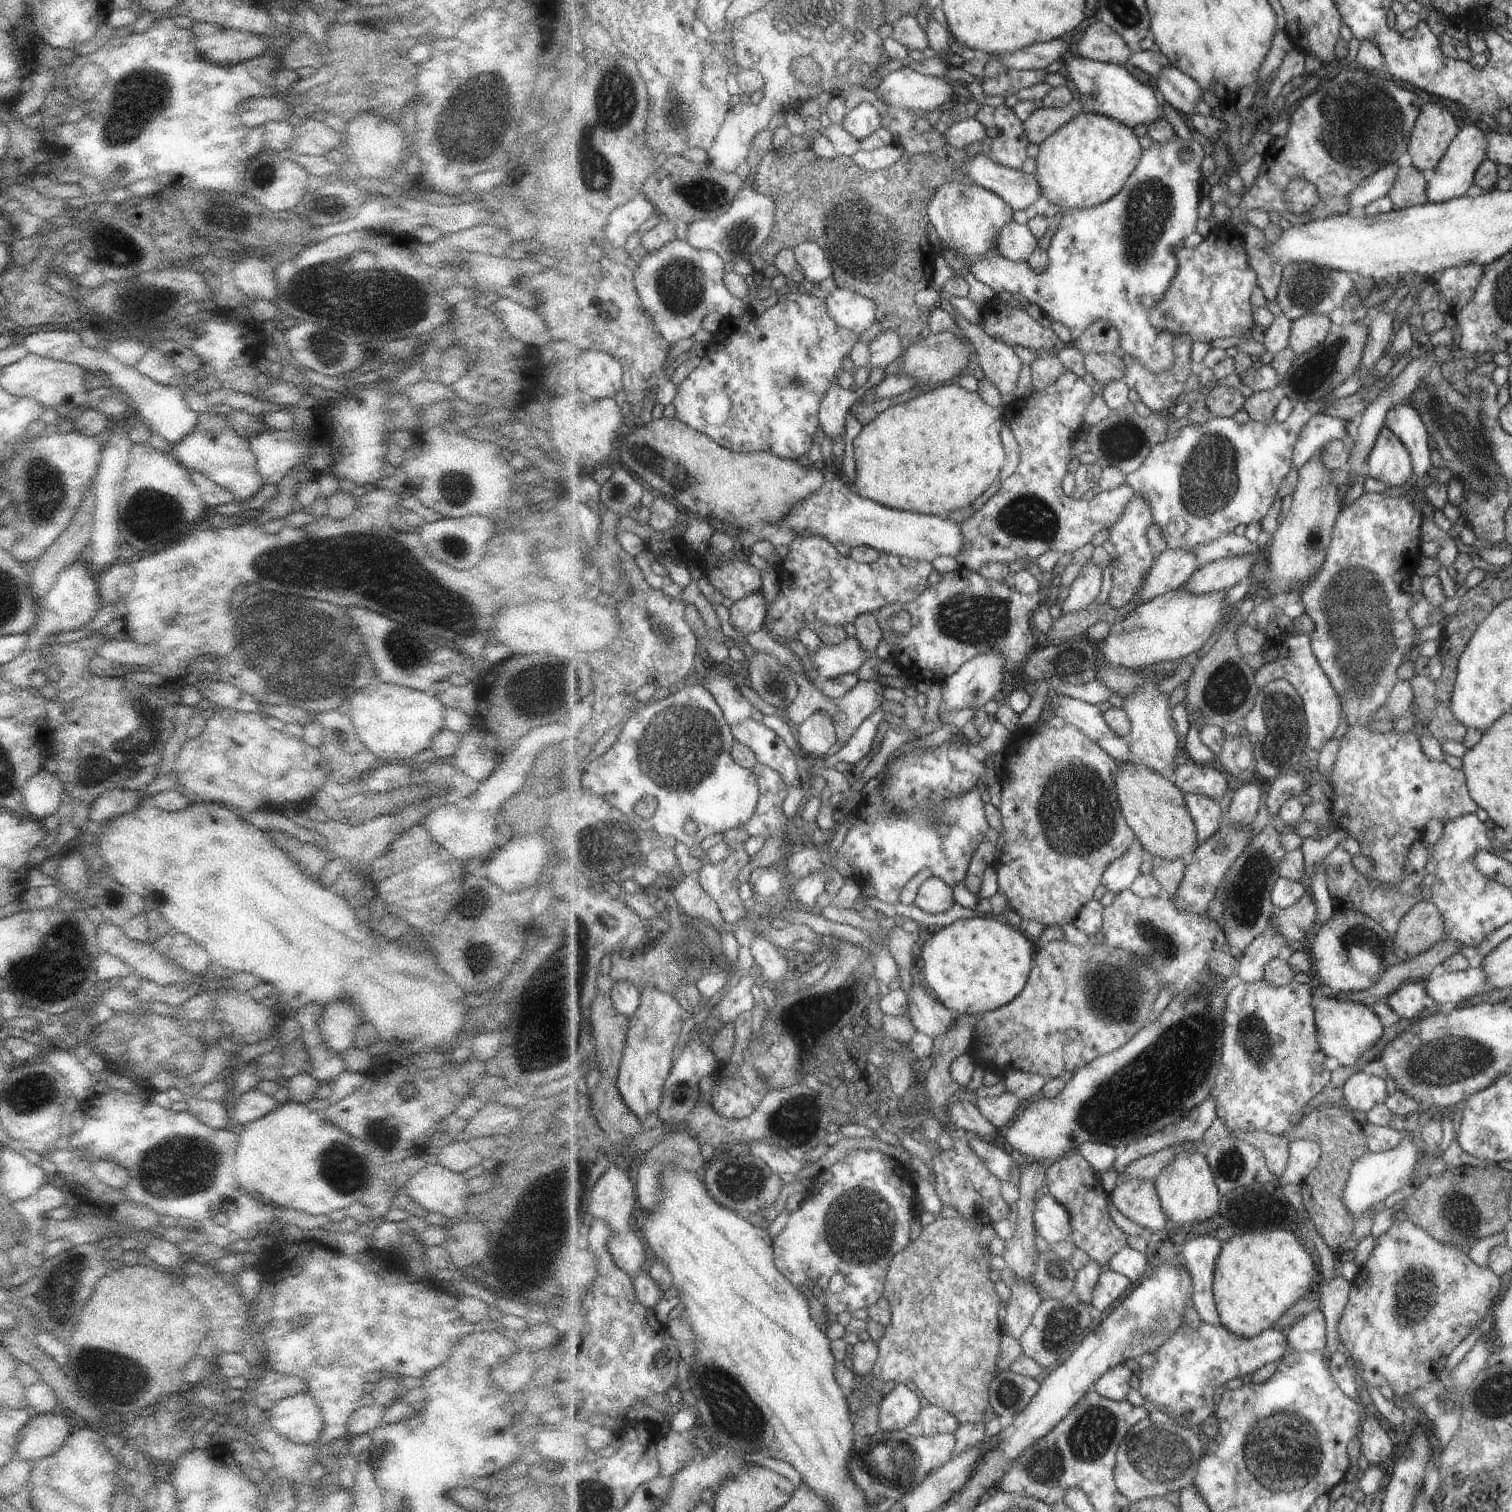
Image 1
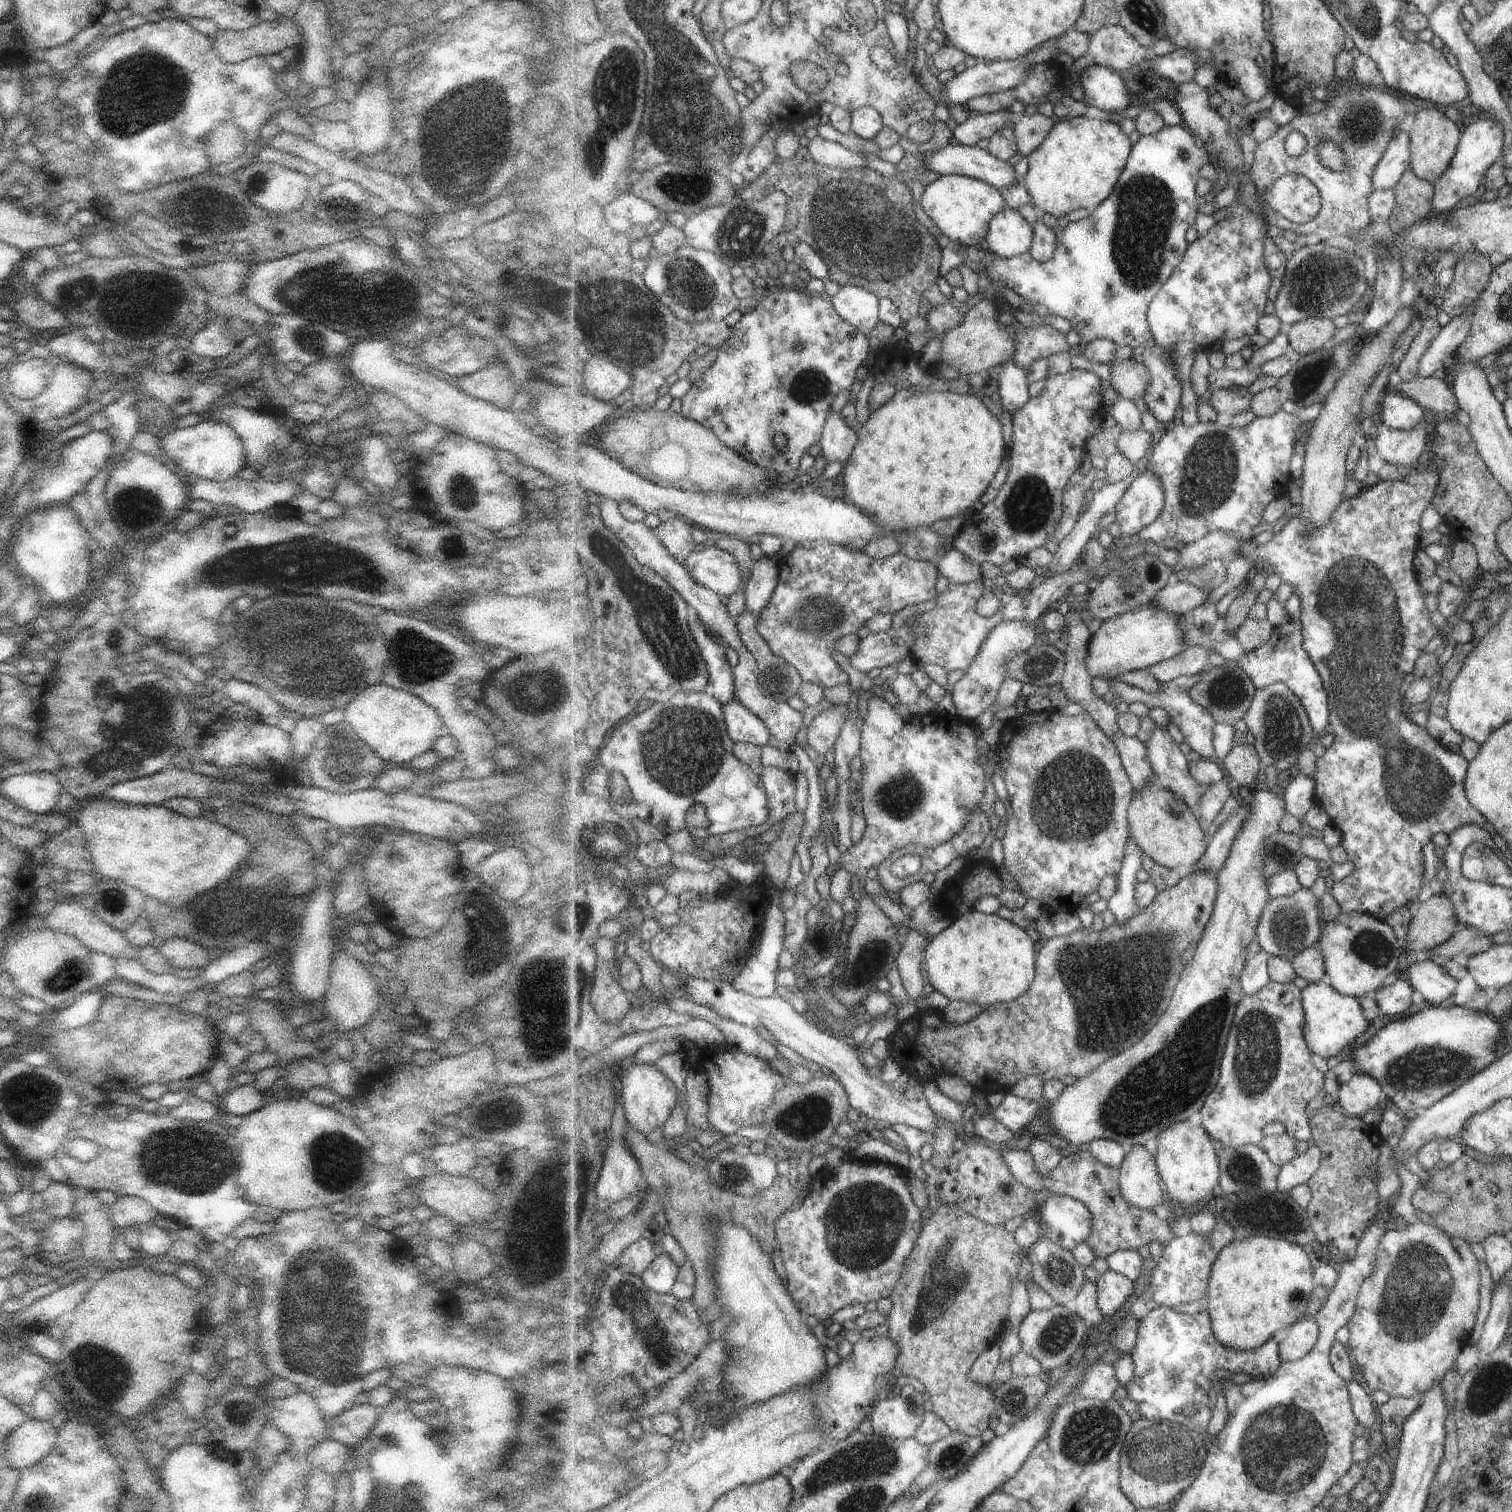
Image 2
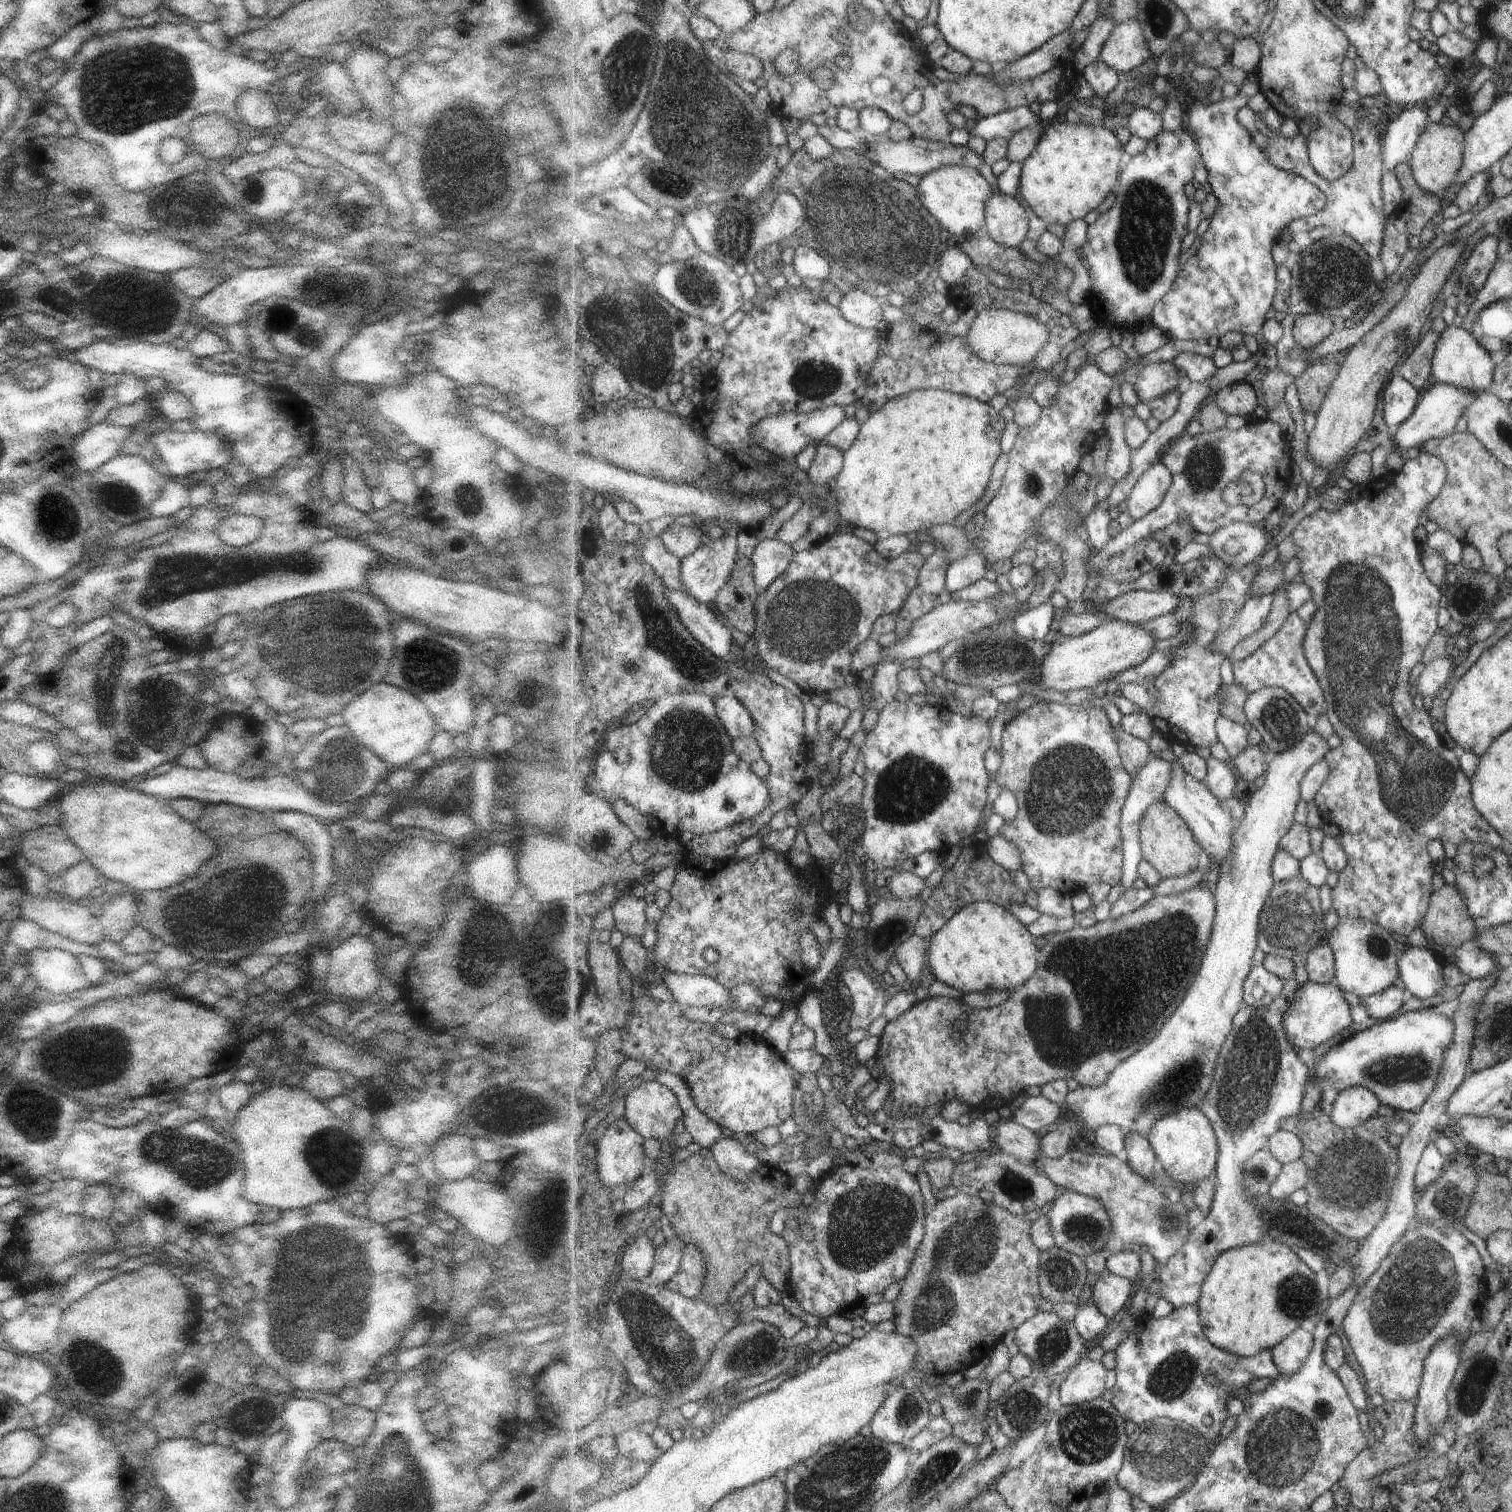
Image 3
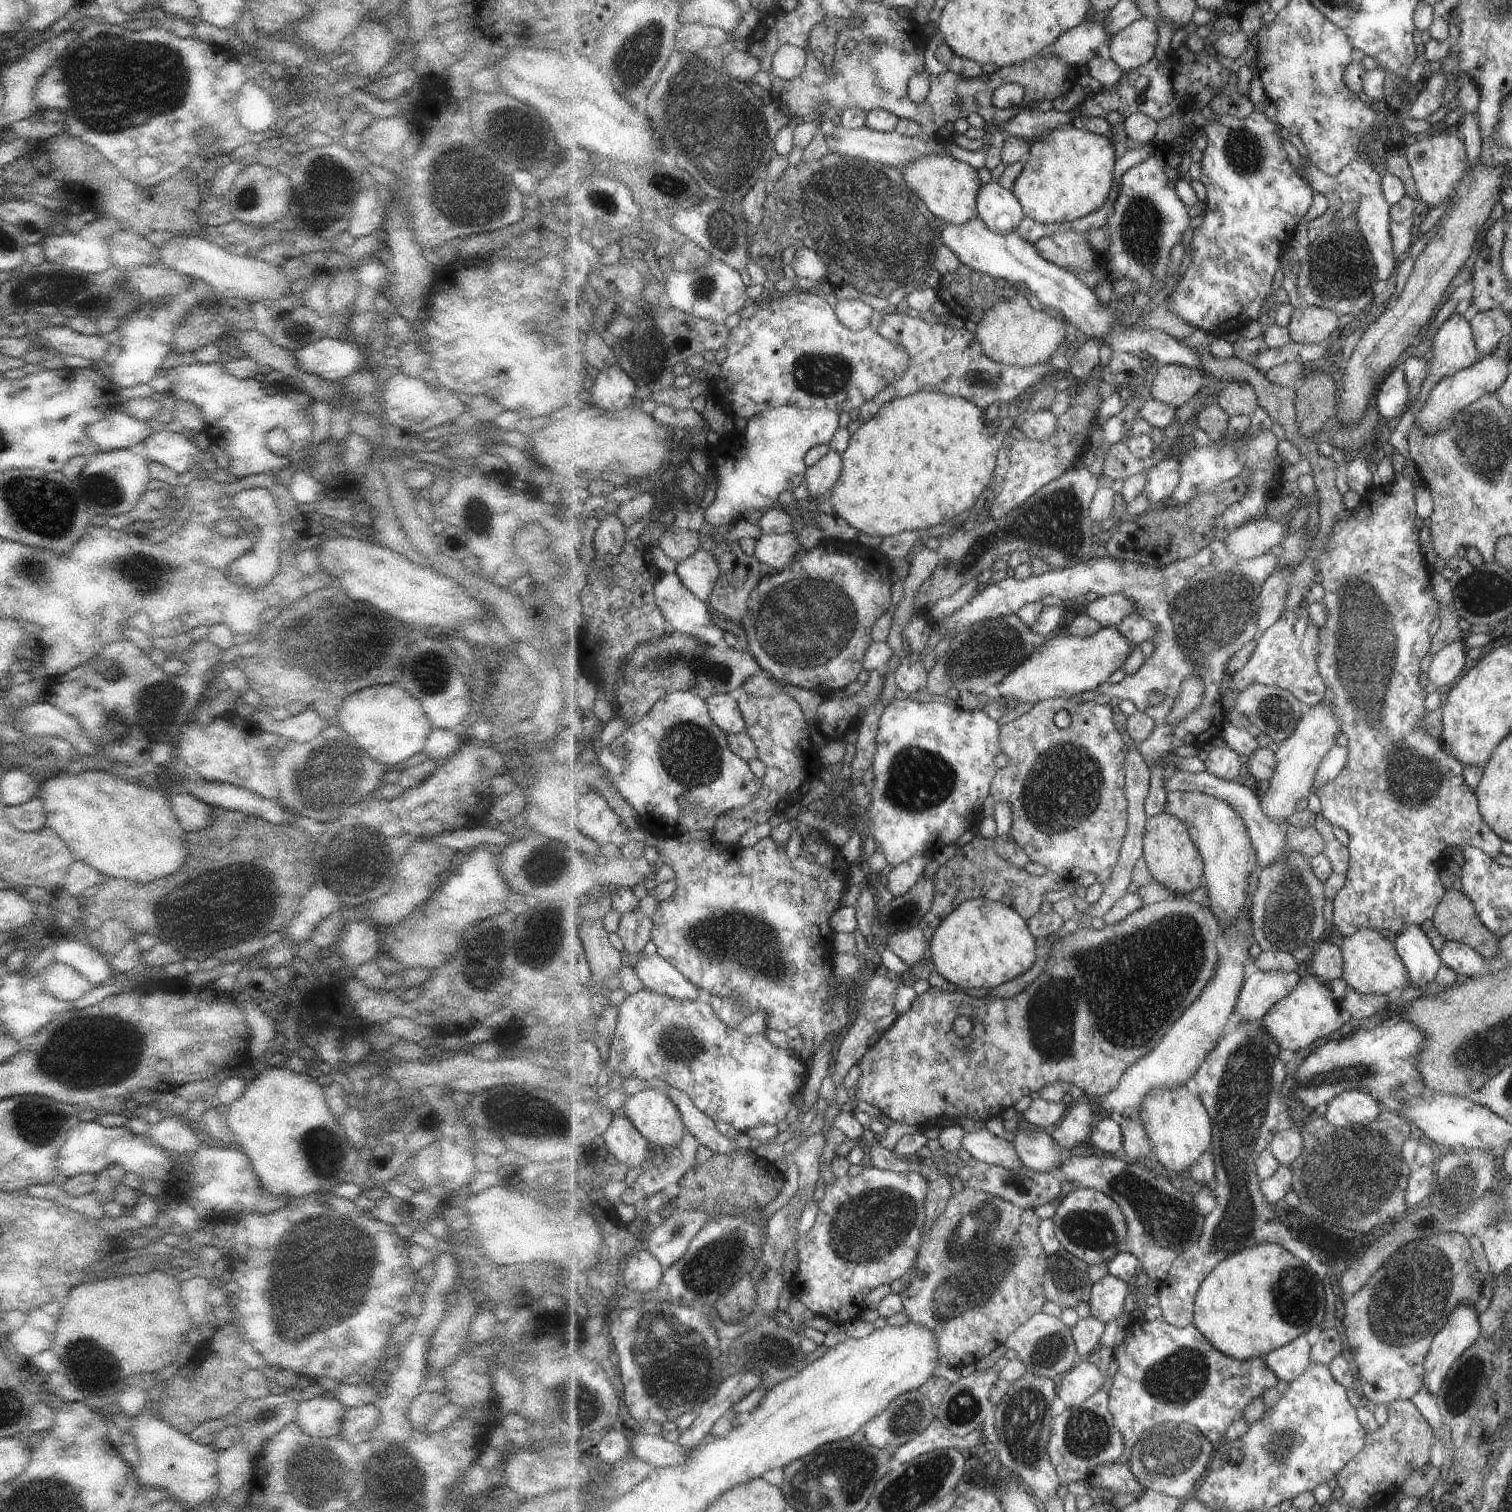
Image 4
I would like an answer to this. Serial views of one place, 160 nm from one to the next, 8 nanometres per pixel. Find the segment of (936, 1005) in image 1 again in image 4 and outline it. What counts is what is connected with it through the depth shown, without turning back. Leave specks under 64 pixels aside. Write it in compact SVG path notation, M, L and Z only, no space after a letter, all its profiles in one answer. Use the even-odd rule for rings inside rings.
M919 925L891 934L887 937L884 946L895 952L910 967L930 951L930 943Z

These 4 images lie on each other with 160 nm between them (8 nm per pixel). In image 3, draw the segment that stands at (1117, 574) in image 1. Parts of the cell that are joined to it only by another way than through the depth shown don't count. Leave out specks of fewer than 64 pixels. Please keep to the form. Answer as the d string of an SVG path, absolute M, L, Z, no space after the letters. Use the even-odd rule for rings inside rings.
M1163 462L1151 466L1141 476L1127 498L1127 512L1133 520L1141 520L1153 510L1157 510L1167 497L1171 484L1173 484L1173 474Z

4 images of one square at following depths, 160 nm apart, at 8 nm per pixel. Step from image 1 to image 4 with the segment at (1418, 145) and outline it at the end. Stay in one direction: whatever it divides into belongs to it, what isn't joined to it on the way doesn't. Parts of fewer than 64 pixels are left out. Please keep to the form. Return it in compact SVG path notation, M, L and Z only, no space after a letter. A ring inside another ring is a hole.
M1426 133L1407 140L1403 153L1411 166L1420 198L1432 208L1445 203L1449 196L1454 195L1456 187L1469 171L1465 142L1451 134Z

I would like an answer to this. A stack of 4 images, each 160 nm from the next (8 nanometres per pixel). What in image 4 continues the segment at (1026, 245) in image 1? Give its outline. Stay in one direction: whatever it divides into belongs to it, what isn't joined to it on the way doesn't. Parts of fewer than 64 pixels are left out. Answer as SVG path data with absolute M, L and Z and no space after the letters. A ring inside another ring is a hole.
M989 181L977 196L977 211L984 224L997 234L1013 234L1025 220L1025 208L1012 190Z

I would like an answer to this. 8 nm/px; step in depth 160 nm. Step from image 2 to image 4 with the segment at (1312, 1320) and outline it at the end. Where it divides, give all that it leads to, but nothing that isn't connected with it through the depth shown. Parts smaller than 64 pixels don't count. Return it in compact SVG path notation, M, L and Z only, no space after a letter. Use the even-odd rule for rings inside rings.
M1308 1334L1302 1335L1285 1347L1271 1352L1266 1356L1269 1369L1272 1369L1280 1380L1287 1383L1294 1382L1312 1364L1310 1362L1313 1346L1311 1340Z

